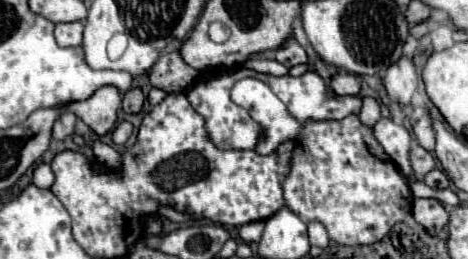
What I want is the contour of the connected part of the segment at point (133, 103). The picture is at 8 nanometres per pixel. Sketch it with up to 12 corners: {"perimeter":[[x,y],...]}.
{"perimeter":[[131,88],[123,94],[123,110],[139,112],[143,106],[143,92]]}

